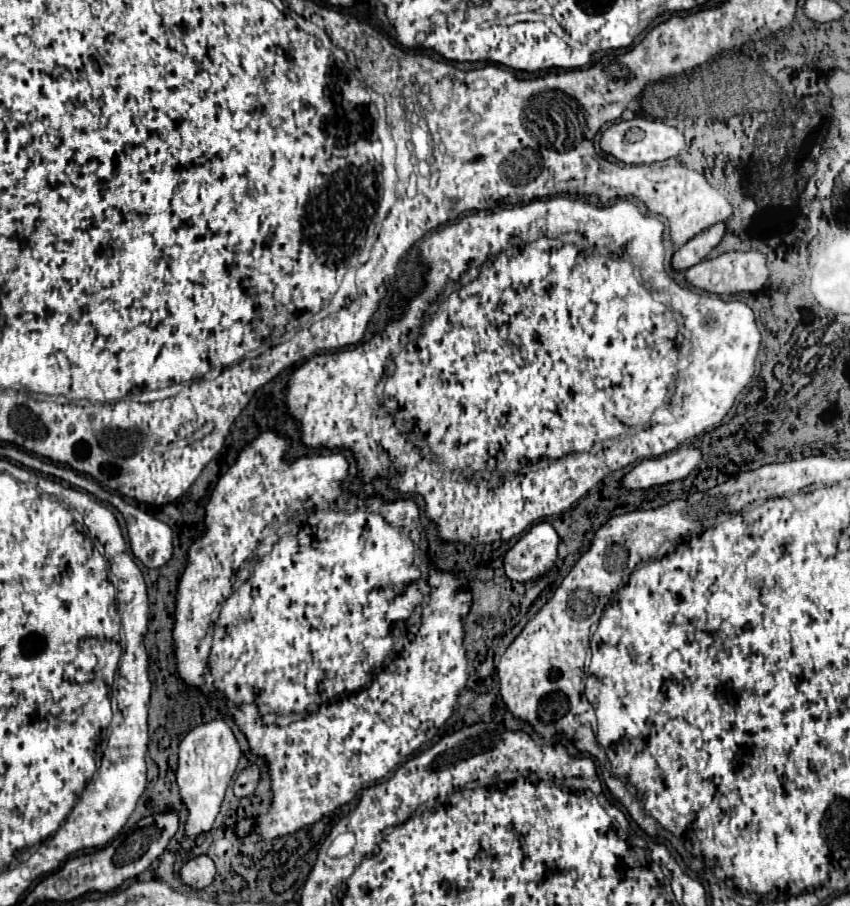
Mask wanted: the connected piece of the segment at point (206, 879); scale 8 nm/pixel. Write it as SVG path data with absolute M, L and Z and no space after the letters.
M200 855L188 860L179 870L181 882L193 890L207 888L212 883L215 874L215 864L207 855Z

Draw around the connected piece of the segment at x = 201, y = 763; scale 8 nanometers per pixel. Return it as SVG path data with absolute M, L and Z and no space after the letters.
M211 720L203 726L193 728L179 744L179 766L177 766L177 786L181 802L187 806L187 820L183 822L185 836L195 840L197 836L209 832L219 814L227 784L231 782L237 762L241 756L241 748L231 732L231 728L221 720Z

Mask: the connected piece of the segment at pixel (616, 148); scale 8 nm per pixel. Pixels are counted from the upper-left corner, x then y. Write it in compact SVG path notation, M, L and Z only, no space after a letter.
M633 118L633 120L625 120L609 126L601 134L599 146L605 154L611 154L623 164L651 164L651 162L677 156L683 150L683 134L677 132L673 126L667 126L659 120Z

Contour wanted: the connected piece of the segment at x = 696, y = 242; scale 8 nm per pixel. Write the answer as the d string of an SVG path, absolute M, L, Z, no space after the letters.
M719 222L713 228L709 228L707 232L691 238L685 246L677 248L671 258L673 270L681 272L681 270L687 270L687 268L695 266L697 262L701 262L721 242L723 234L725 234L725 224Z

